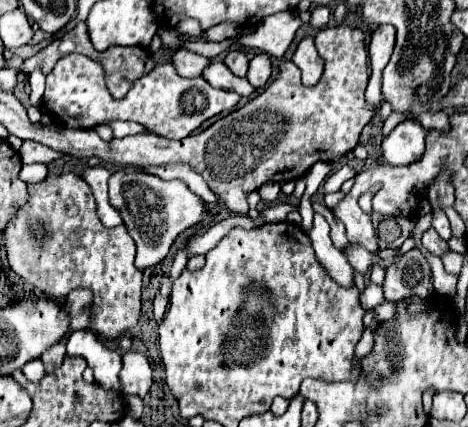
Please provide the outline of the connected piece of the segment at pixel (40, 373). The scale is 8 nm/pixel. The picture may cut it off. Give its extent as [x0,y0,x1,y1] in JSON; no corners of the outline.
[22,359,44,383]

